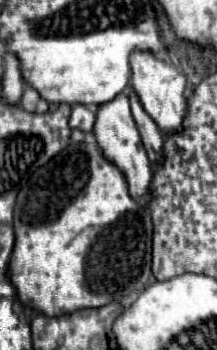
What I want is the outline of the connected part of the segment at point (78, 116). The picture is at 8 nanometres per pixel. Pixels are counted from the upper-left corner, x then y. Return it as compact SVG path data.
M74 104L72 106L72 114L70 114L70 126L72 128L78 128L82 132L92 132L94 118L96 118L96 112L94 112L92 106Z

